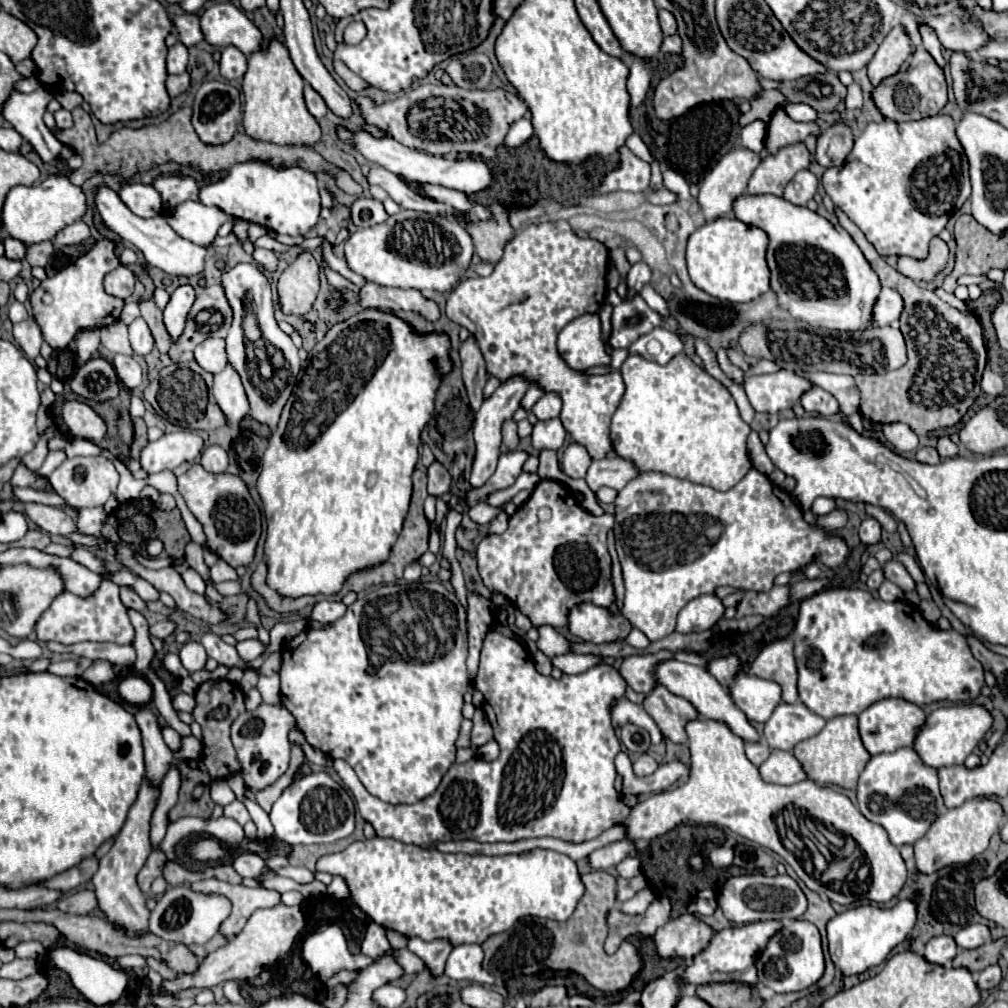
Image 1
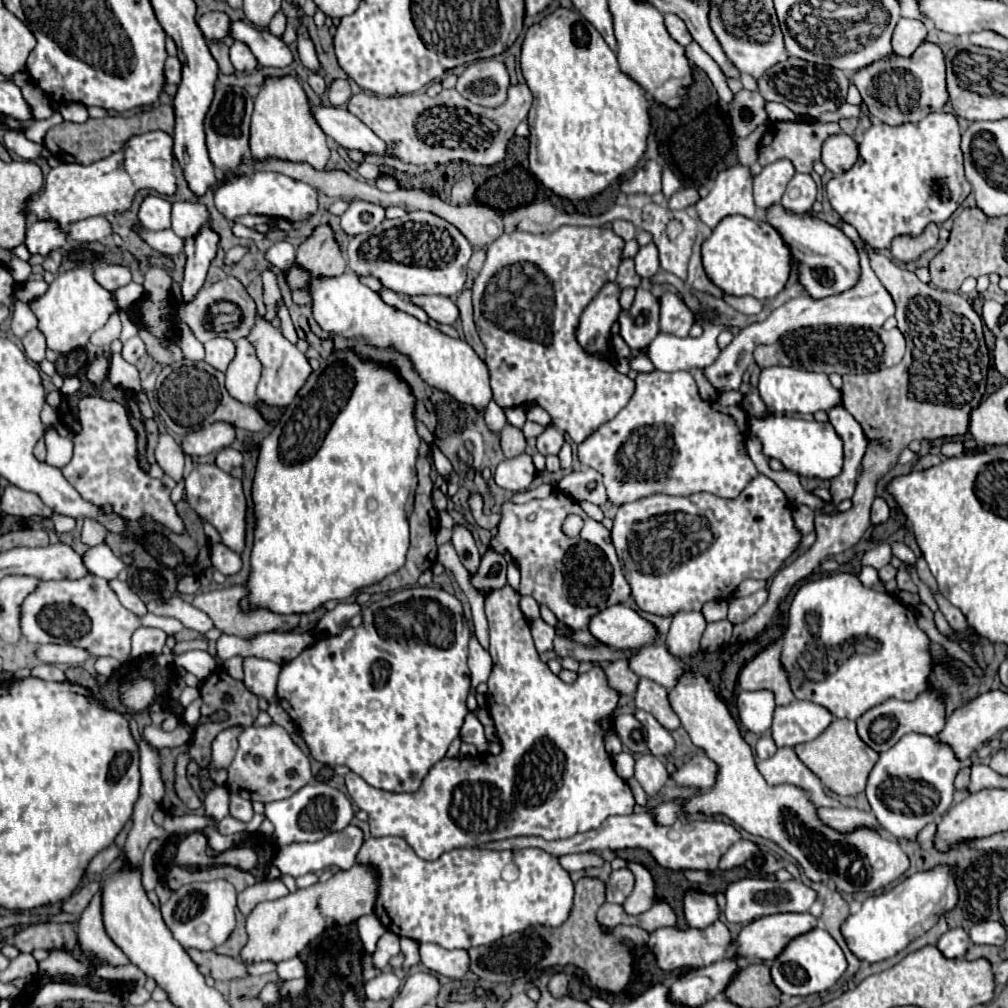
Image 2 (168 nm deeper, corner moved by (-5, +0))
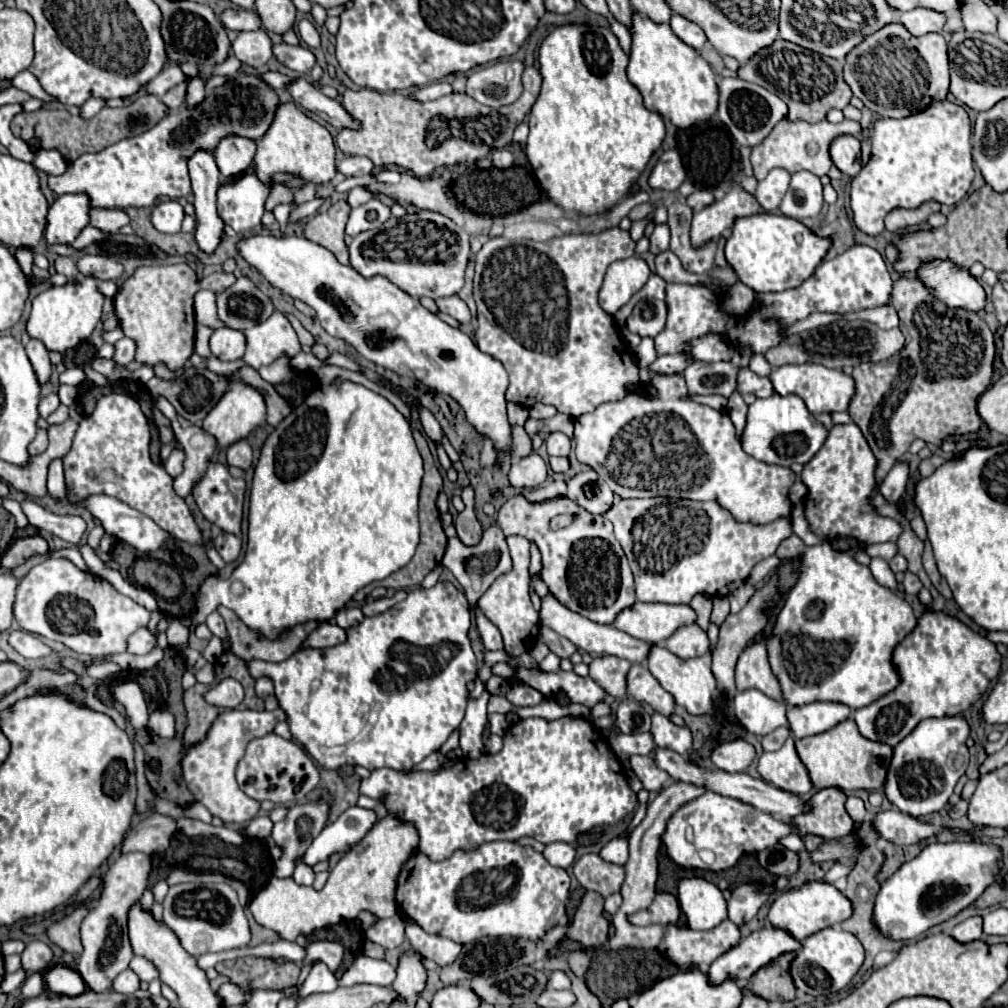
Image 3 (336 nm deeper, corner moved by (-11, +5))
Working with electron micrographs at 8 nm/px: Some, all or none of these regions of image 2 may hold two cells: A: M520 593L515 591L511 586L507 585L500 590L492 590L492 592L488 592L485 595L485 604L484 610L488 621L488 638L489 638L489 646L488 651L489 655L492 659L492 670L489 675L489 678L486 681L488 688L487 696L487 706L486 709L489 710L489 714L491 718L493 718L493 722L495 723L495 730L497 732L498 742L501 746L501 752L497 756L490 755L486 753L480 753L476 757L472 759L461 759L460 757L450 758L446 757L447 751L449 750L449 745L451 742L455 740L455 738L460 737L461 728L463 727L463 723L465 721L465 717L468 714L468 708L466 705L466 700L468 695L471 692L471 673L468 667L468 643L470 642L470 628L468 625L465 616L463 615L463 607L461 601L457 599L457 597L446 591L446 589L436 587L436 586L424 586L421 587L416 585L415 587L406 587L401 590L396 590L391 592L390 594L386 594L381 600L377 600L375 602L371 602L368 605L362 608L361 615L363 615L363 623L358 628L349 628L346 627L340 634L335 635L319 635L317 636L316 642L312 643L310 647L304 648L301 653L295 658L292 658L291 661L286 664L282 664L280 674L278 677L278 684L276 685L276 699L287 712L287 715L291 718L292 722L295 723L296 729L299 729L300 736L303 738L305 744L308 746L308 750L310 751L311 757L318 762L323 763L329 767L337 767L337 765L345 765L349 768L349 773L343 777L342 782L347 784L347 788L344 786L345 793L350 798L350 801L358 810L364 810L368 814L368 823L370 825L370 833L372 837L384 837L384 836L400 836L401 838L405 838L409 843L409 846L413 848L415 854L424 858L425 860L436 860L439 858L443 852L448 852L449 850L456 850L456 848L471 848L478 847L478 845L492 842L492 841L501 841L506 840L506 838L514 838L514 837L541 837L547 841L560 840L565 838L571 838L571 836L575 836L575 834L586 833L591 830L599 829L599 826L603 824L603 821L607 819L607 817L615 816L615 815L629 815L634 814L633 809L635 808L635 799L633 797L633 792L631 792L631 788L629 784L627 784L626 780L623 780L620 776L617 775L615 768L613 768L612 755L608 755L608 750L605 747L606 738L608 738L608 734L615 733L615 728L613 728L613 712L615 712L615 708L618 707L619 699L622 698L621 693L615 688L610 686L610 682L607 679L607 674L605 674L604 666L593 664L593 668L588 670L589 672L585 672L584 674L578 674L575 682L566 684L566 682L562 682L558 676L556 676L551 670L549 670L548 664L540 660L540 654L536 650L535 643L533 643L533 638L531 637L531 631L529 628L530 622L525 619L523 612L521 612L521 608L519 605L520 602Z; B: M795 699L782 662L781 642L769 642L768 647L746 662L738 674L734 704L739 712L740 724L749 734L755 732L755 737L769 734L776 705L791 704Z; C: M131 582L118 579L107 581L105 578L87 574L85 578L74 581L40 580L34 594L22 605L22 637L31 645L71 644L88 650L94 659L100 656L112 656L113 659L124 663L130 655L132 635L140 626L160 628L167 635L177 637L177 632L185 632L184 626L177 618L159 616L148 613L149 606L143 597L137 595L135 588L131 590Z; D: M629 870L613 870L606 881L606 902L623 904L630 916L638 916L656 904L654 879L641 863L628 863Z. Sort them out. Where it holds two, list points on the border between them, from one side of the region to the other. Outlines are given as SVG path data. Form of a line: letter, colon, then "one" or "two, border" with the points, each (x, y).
A: two, border (446, 757), (426, 774), (414, 792), (408, 793), (375, 788), (350, 771)
B: two, border (737, 690), (769, 689), (774, 694), (774, 702), (776, 704)
C: two, border (109, 581), (110, 588), (125, 607), (138, 616), (147, 613)
D: two, border (630, 869), (635, 881), (623, 903)

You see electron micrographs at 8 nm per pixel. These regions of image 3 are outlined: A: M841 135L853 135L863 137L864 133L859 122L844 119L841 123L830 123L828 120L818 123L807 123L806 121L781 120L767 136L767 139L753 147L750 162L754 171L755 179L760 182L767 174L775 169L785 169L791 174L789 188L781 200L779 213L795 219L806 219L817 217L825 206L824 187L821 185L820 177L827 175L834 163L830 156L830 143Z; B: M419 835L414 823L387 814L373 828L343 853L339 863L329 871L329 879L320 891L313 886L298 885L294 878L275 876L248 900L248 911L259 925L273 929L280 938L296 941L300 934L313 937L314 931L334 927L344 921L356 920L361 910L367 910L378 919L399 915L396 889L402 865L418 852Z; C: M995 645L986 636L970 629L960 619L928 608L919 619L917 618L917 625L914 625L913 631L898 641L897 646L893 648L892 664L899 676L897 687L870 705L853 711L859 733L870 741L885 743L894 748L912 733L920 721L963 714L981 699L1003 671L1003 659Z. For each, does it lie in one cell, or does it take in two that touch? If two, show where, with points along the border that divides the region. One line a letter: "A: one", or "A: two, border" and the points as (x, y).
A: two, border (791, 174), (804, 169), (819, 177)
B: one
C: one

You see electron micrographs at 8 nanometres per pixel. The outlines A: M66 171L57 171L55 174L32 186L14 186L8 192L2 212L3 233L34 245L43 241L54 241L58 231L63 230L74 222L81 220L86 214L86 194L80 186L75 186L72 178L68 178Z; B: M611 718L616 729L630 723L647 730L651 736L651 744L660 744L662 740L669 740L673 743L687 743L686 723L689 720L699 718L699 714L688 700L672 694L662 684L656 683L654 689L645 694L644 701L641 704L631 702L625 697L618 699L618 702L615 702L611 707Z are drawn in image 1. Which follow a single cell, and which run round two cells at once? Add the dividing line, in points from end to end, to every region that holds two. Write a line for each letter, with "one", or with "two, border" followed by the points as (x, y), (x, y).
A: one
B: two, border (641, 704), (643, 709), (653, 719), (664, 739)

